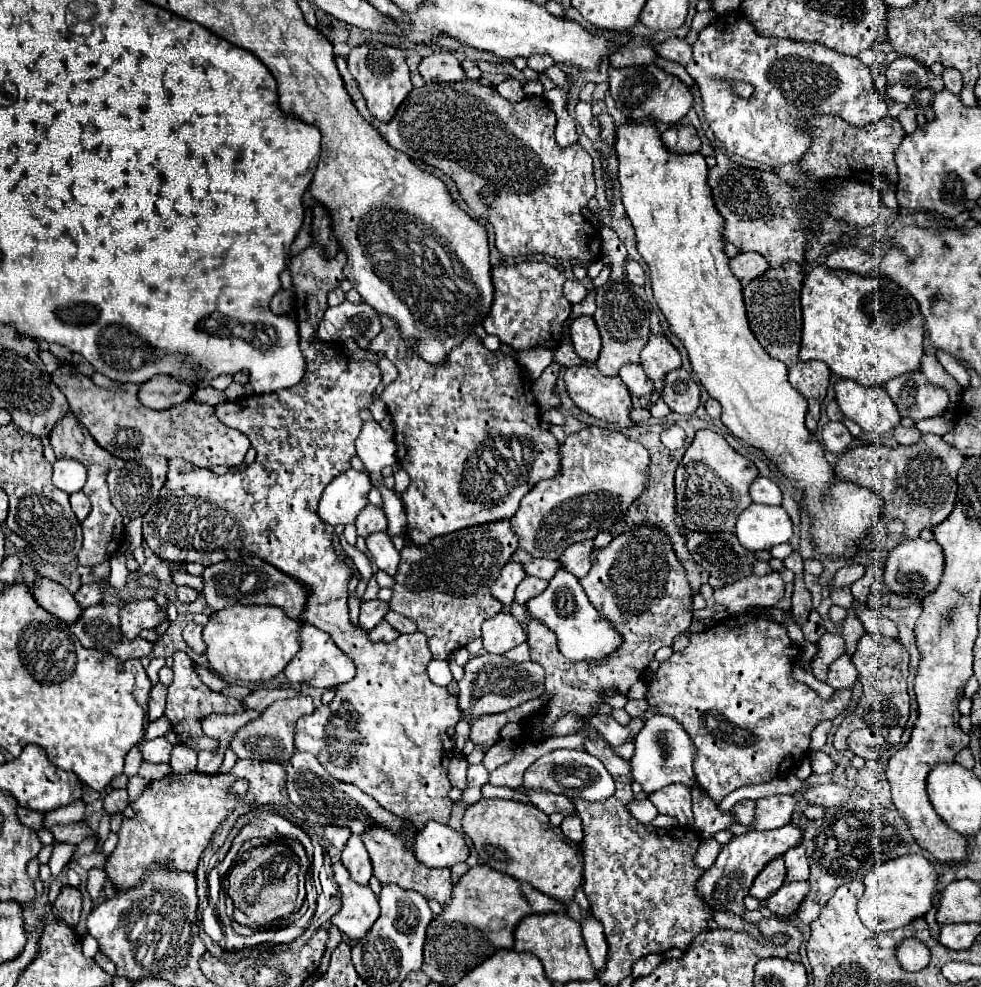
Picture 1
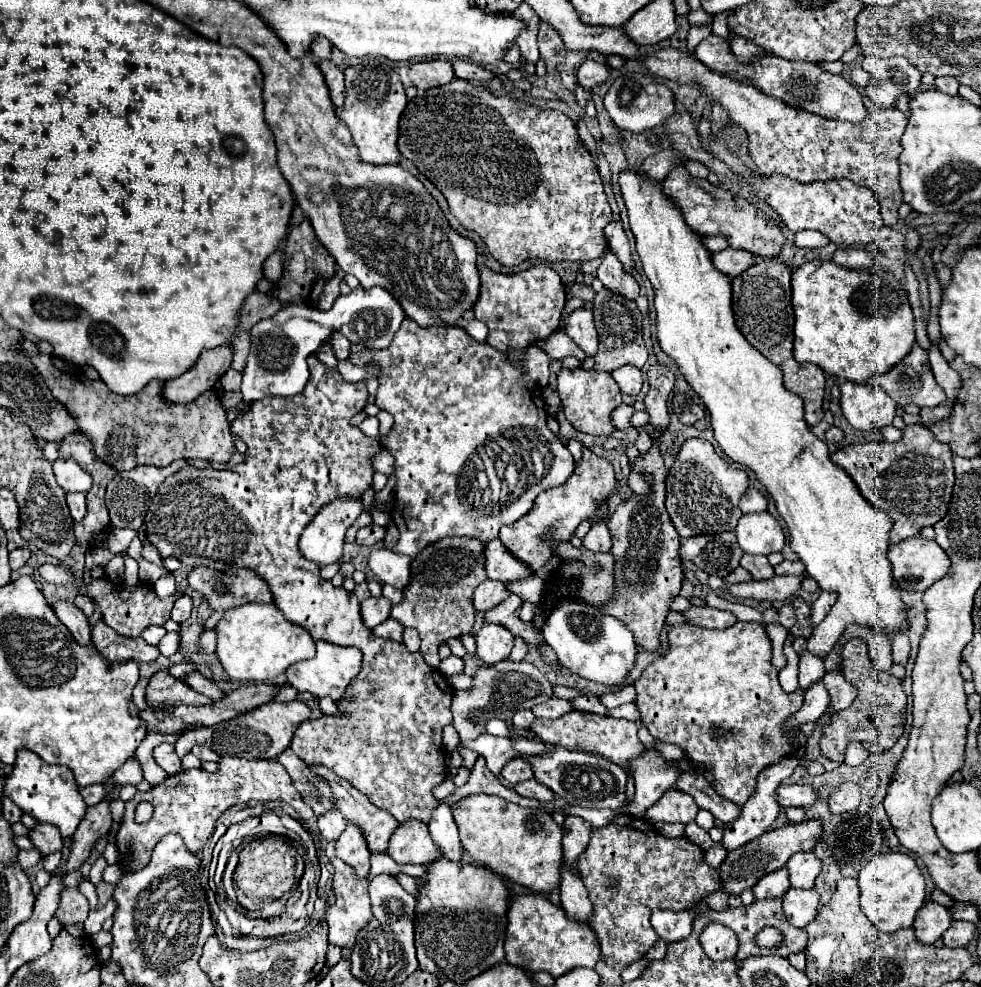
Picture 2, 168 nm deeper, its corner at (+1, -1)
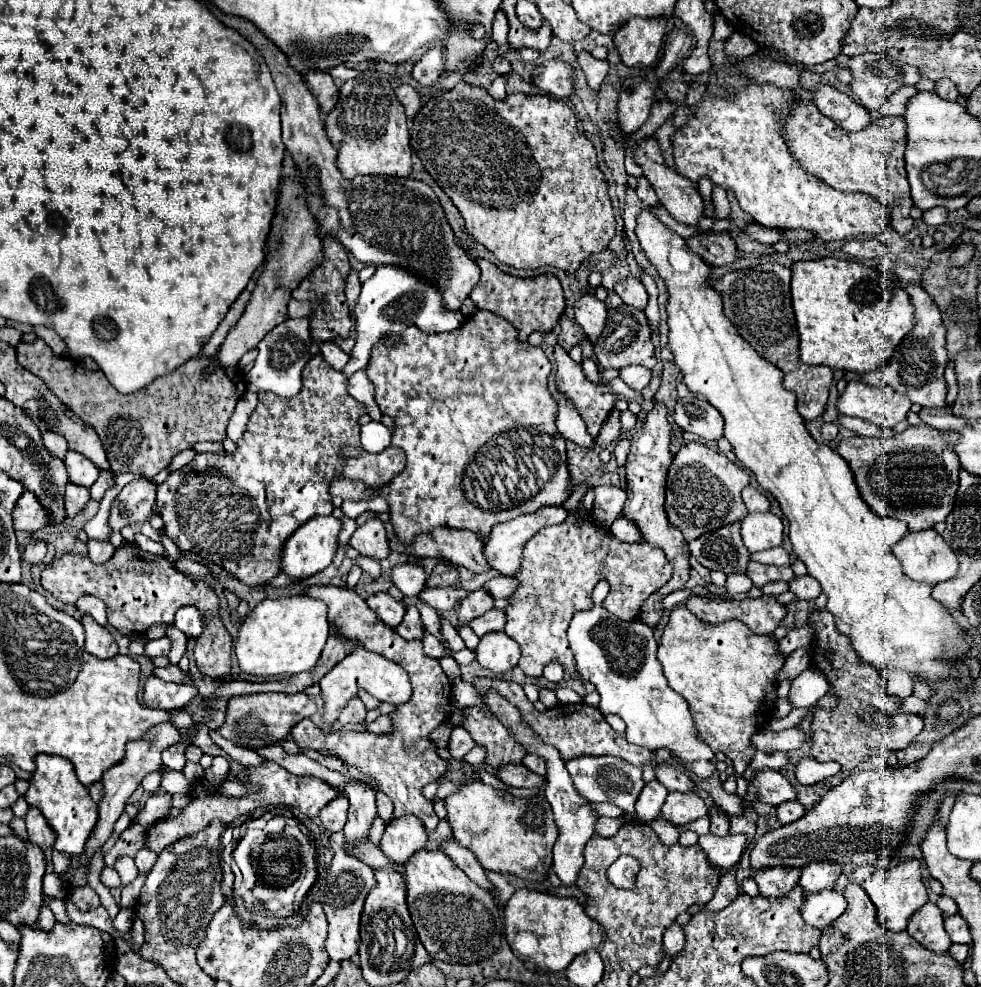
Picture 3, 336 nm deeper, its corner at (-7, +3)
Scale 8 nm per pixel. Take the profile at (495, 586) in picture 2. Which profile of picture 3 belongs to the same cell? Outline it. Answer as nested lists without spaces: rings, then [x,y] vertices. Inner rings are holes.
[[[474,590],[470,592],[464,600],[460,600],[460,606],[456,610],[456,616],[458,616],[458,622],[460,624],[468,624],[470,620],[482,616],[484,612],[488,612],[492,608],[494,600],[488,592],[484,590]]]

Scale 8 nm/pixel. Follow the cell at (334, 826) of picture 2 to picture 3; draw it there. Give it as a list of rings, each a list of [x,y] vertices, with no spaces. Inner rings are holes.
[[[340,796],[340,798],[332,800],[330,804],[326,804],[322,808],[322,812],[320,812],[318,818],[322,820],[322,824],[324,824],[326,830],[338,832],[346,824],[346,812],[348,812],[348,800],[344,796]]]

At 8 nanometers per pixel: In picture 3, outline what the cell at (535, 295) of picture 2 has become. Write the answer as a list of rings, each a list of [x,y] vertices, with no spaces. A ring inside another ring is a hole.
[[[478,258],[476,264],[480,266],[480,282],[470,292],[470,298],[478,308],[490,310],[490,312],[506,318],[508,322],[512,322],[516,326],[516,330],[520,332],[522,342],[526,342],[526,338],[536,330],[550,332],[556,326],[556,322],[560,320],[564,306],[566,306],[562,286],[556,276],[540,274],[536,278],[516,278],[516,276],[504,274],[500,268],[496,268],[492,262],[488,262],[484,258]]]

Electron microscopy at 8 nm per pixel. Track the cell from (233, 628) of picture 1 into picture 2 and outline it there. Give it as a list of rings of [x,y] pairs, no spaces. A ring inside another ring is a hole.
[[[244,604],[224,612],[224,618],[216,624],[216,656],[236,682],[270,682],[282,674],[288,666],[314,656],[314,640],[306,628],[288,622],[274,604]]]

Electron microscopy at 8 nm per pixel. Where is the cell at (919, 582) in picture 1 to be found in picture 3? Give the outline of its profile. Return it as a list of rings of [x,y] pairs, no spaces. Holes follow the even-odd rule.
[[[932,528],[924,532],[906,532],[894,546],[894,554],[902,562],[906,576],[916,582],[946,582],[956,576],[958,570],[958,556]]]

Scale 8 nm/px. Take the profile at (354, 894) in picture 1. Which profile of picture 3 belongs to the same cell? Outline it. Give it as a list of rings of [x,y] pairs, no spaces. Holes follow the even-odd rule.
[[[342,848],[336,850],[334,860],[328,868],[328,874],[324,878],[324,886],[320,890],[318,902],[324,908],[326,920],[328,920],[328,936],[326,936],[326,952],[330,960],[348,960],[358,952],[360,946],[360,914],[364,908],[364,900],[374,886],[374,874],[372,868],[362,864],[360,860],[348,856]]]

